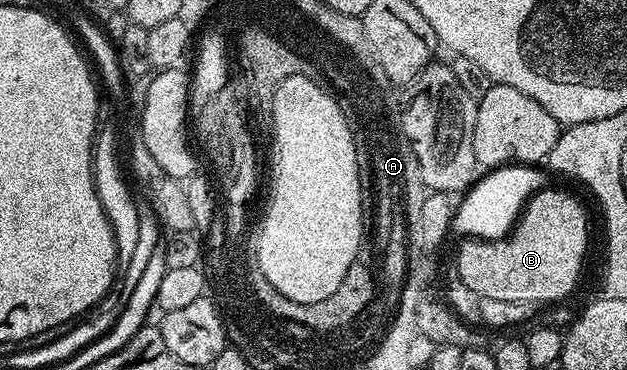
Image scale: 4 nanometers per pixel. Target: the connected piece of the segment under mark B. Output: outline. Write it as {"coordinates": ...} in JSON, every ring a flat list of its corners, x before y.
{"coordinates":[[571,189,547,191,532,201,529,221,514,240,466,243,461,268,469,279,468,287,492,300,516,302,536,310,574,303,572,300,585,288,589,267,595,264,595,232,589,229,585,208]]}

